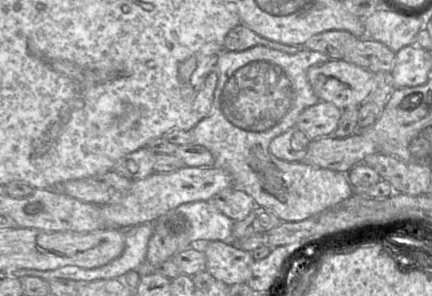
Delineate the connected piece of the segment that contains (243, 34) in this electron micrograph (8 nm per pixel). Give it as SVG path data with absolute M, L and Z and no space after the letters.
M243 23L238 24L230 30L224 42L225 49L230 51L244 51L257 45L266 46L289 54L297 53L301 48L304 48L302 46L284 45L263 38Z

